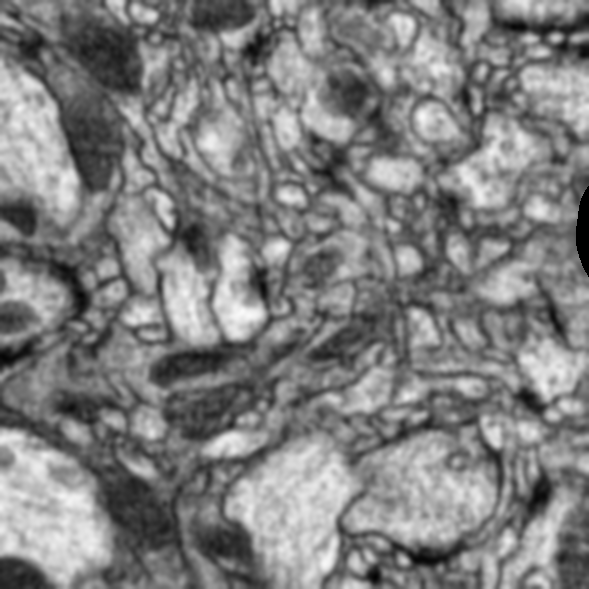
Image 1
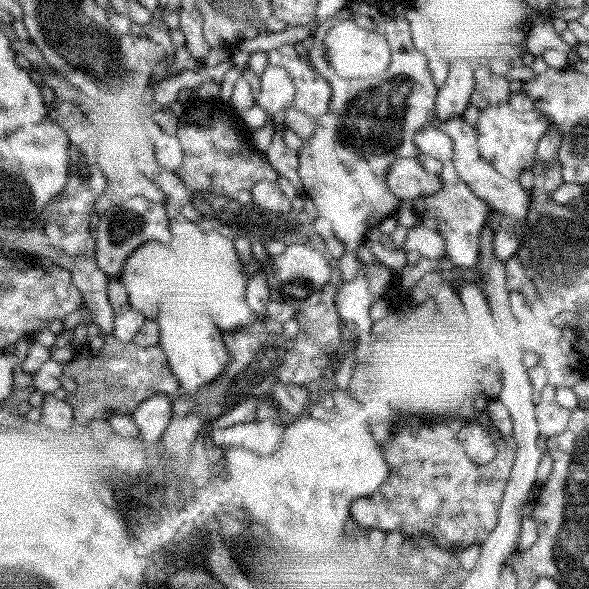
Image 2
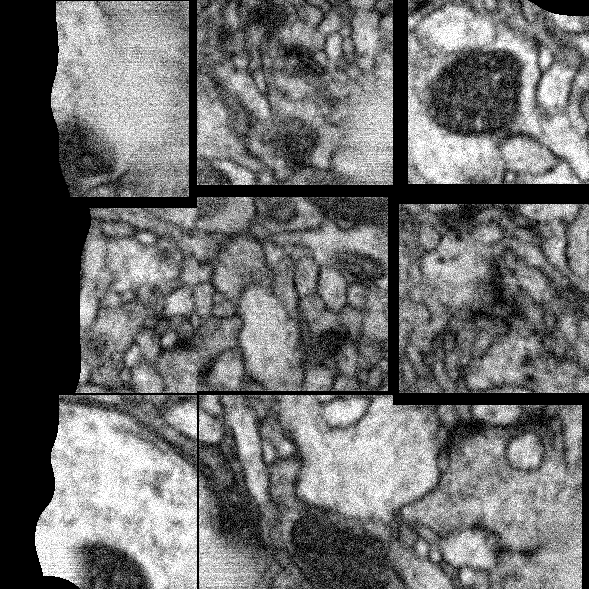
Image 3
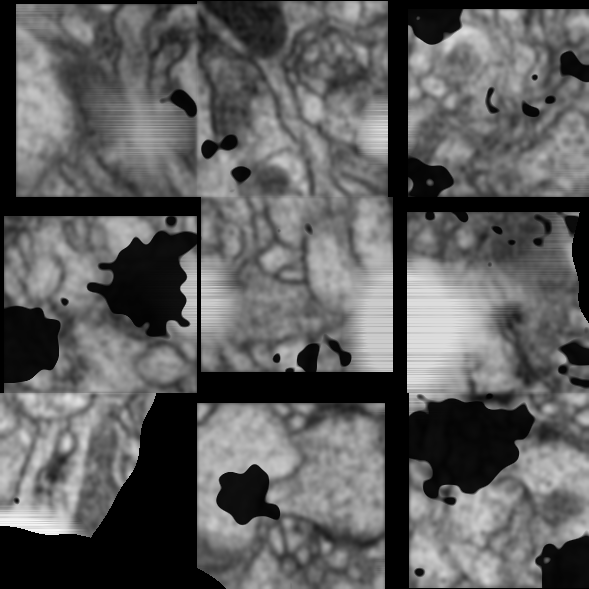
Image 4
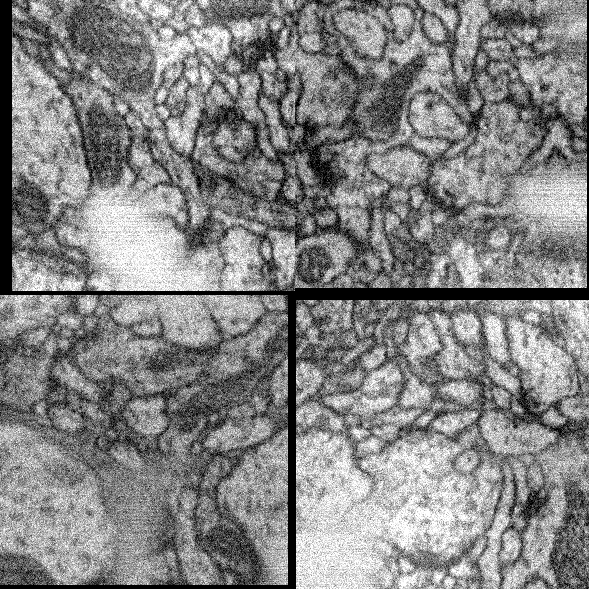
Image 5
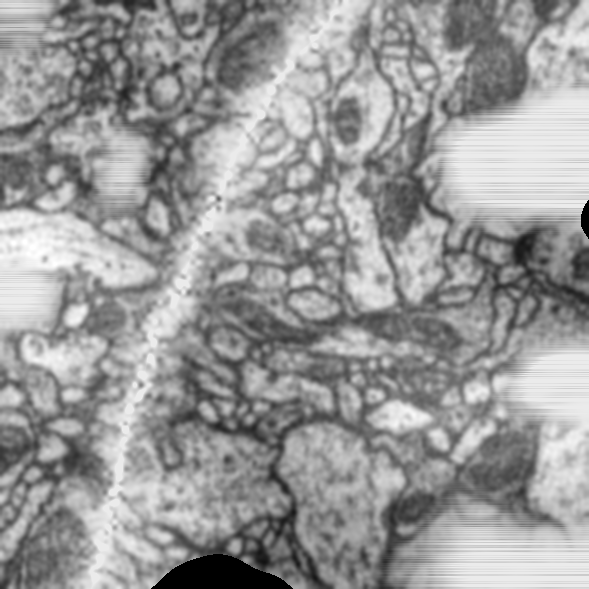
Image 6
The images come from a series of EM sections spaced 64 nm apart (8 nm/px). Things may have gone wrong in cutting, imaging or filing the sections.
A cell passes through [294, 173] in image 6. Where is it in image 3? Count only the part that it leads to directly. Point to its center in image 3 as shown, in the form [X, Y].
[345, 162]

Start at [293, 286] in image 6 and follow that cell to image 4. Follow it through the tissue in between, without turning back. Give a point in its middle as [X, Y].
[451, 103]

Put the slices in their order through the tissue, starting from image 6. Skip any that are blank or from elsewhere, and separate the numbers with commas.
6, 1, 5, 4, 2, 3

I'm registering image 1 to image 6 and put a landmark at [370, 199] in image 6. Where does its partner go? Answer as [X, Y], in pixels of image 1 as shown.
[227, 228]

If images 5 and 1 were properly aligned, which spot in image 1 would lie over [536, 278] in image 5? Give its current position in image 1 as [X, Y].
[539, 285]

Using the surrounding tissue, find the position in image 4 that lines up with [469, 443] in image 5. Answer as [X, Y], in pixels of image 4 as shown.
[0, 404]

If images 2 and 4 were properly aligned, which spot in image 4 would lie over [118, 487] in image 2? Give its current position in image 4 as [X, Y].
[71, 53]

